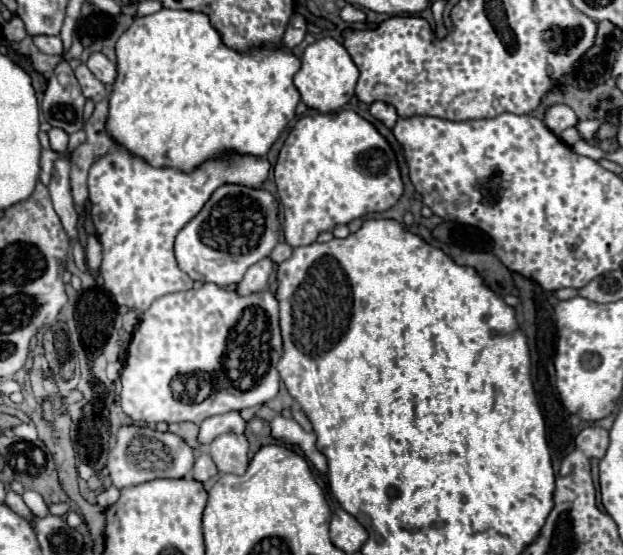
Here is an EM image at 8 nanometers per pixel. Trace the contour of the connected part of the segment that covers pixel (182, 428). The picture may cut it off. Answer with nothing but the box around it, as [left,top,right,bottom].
[168,423,200,449]

